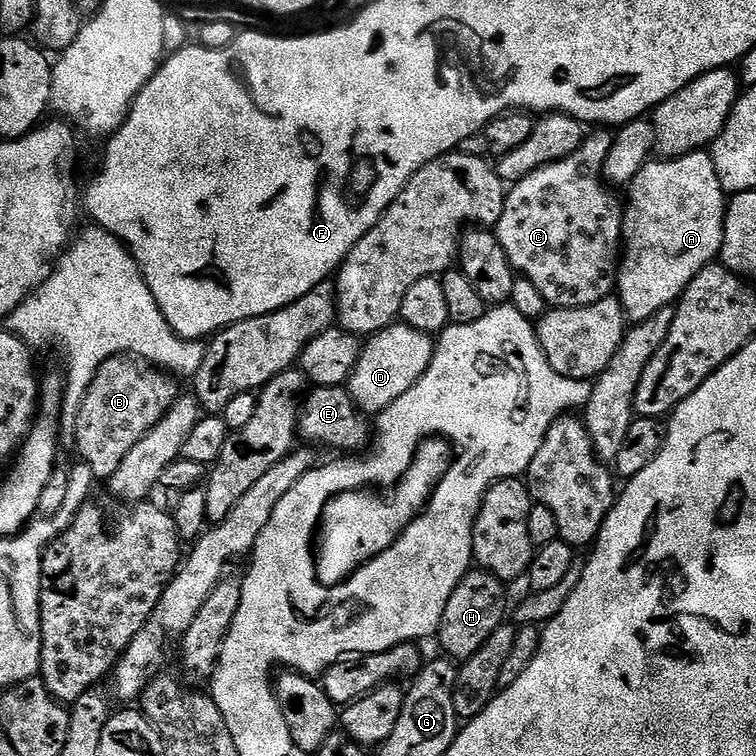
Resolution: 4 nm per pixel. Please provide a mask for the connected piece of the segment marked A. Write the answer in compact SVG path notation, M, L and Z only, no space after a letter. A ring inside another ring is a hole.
M704 150L649 160L627 185L626 192L624 239L614 292L624 307L625 317L635 322L650 318L663 308L673 307L696 275L719 257L724 241L726 193L722 182L718 182L718 170L714 170L711 155Z

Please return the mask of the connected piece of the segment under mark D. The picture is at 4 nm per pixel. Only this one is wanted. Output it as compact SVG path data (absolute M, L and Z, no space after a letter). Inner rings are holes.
M397 322L367 337L360 349L360 357L348 379L347 389L357 408L365 414L379 414L389 408L430 366L434 340L429 333L414 330L410 325Z

